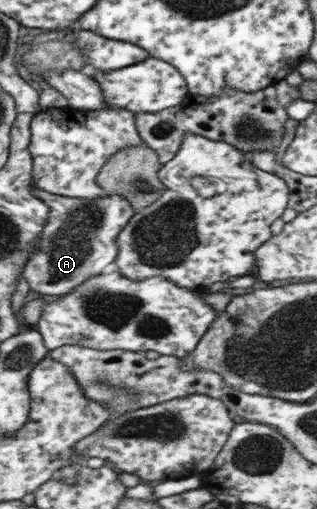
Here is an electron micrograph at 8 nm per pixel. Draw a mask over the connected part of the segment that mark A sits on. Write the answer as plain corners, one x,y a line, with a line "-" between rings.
31,184
31,194
40,198
48,208
48,215
36,247
23,266
21,276
29,290
41,296
61,296
72,291
115,259
118,248
115,239
135,214
129,202
118,195
103,196
99,200
79,200
43,192

